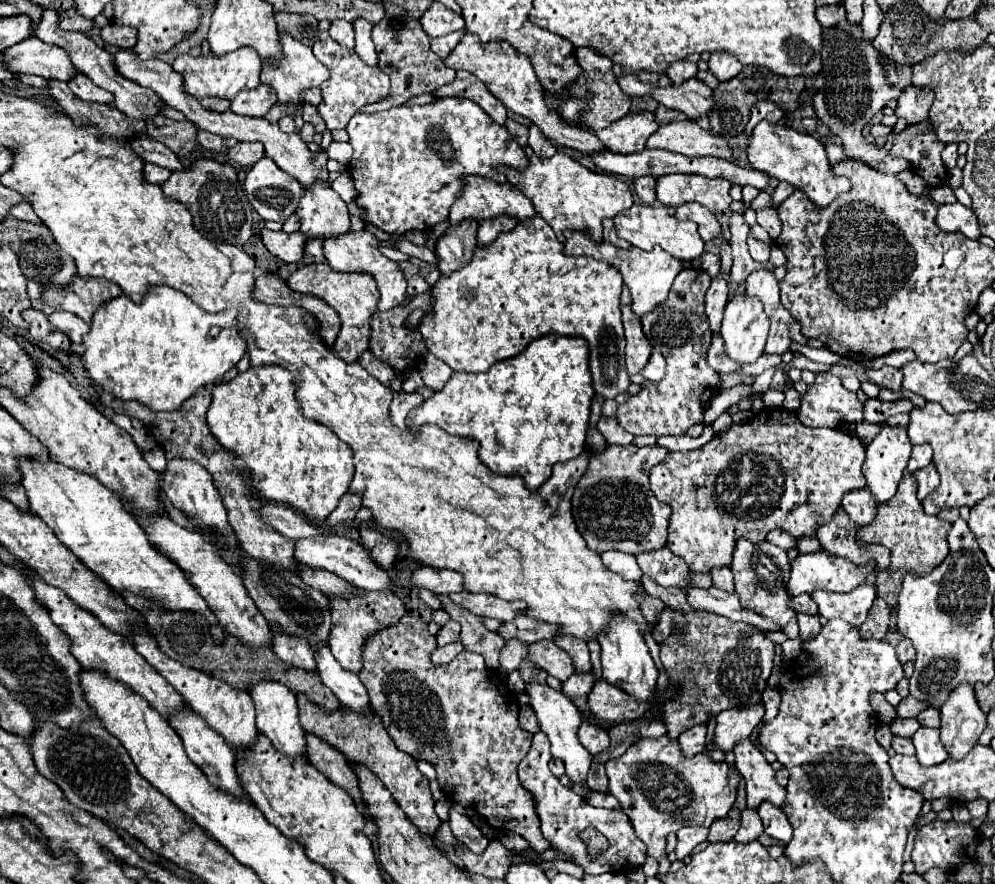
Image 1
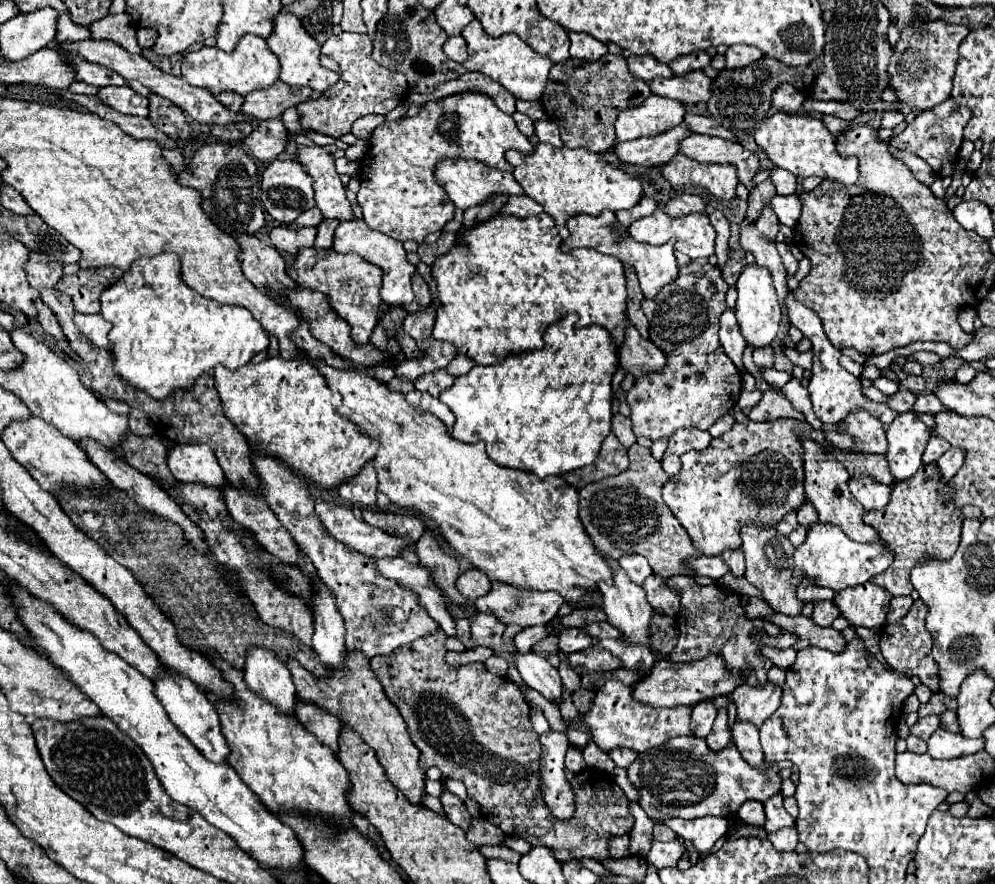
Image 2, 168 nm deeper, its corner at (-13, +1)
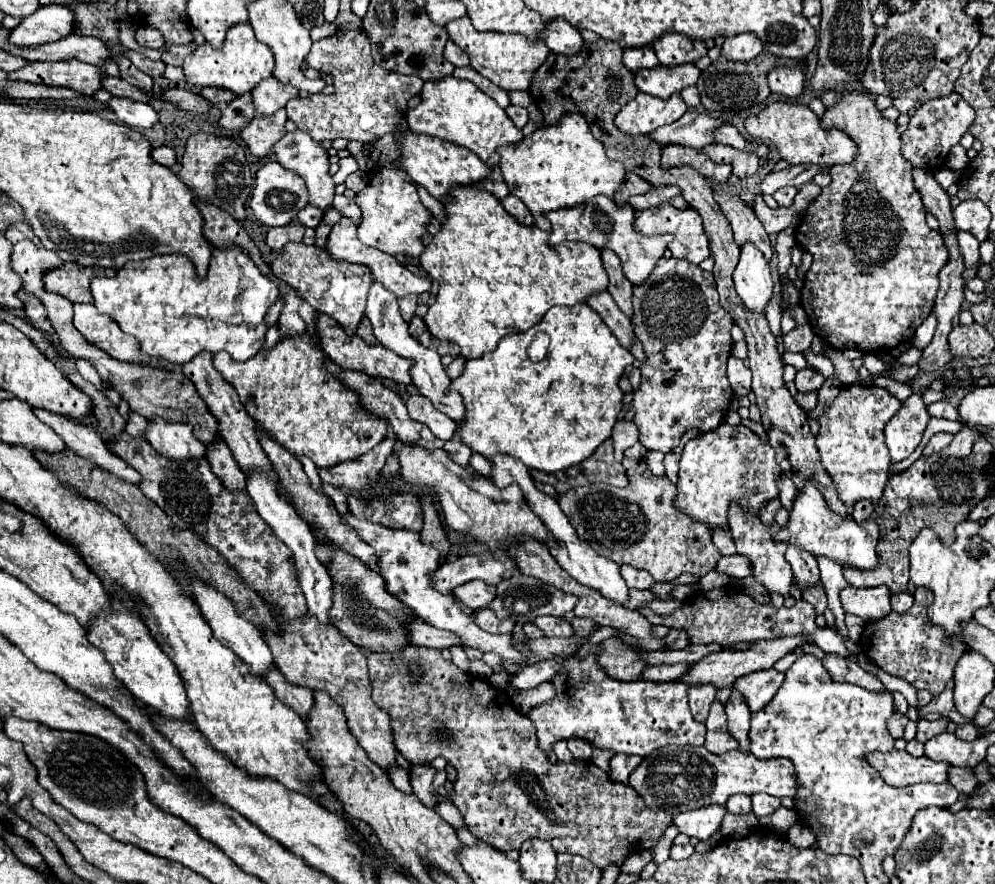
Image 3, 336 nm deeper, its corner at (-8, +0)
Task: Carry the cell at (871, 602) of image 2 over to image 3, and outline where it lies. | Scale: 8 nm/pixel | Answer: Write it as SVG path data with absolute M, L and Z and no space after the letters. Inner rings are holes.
M847 586L841 592L841 604L845 612L851 612L865 622L875 622L881 620L891 612L891 592L887 586L879 588L855 588Z

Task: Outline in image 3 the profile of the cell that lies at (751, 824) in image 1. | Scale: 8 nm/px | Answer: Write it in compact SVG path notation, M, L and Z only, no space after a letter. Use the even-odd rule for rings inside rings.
M733 794L725 806L733 814L747 814L751 812L751 798L747 794Z

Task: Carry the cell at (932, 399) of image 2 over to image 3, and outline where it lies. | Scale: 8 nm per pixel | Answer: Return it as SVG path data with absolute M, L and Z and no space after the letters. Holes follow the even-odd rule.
M941 400L941 402L935 402L935 404L929 404L927 406L929 414L931 416L937 416L937 418L945 418L945 420L959 420L959 412L957 412L957 406L953 406L951 402L947 400Z

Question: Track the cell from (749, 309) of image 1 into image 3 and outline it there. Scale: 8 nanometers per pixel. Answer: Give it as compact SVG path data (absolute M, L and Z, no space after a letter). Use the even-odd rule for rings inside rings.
M753 242L741 246L741 258L733 272L733 282L739 298L753 312L763 312L765 304L773 294L773 278L769 272L769 262L763 252L759 252Z

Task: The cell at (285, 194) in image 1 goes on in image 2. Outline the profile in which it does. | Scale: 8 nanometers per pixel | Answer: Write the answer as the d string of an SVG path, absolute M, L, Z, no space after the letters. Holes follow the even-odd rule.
M274 159L266 171L262 173L262 193L260 201L264 209L280 223L292 223L300 213L314 207L314 189L312 189L312 177L304 171L304 167L298 161L292 159Z

